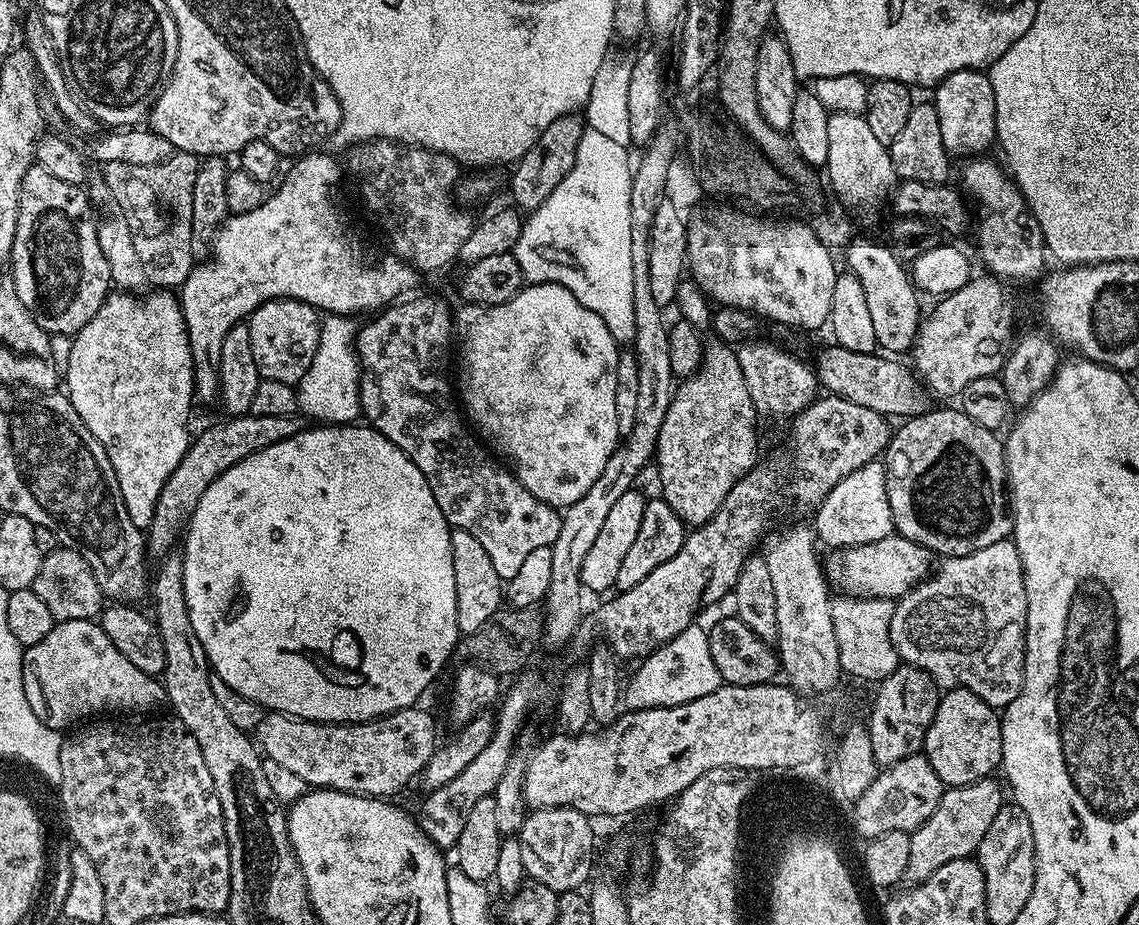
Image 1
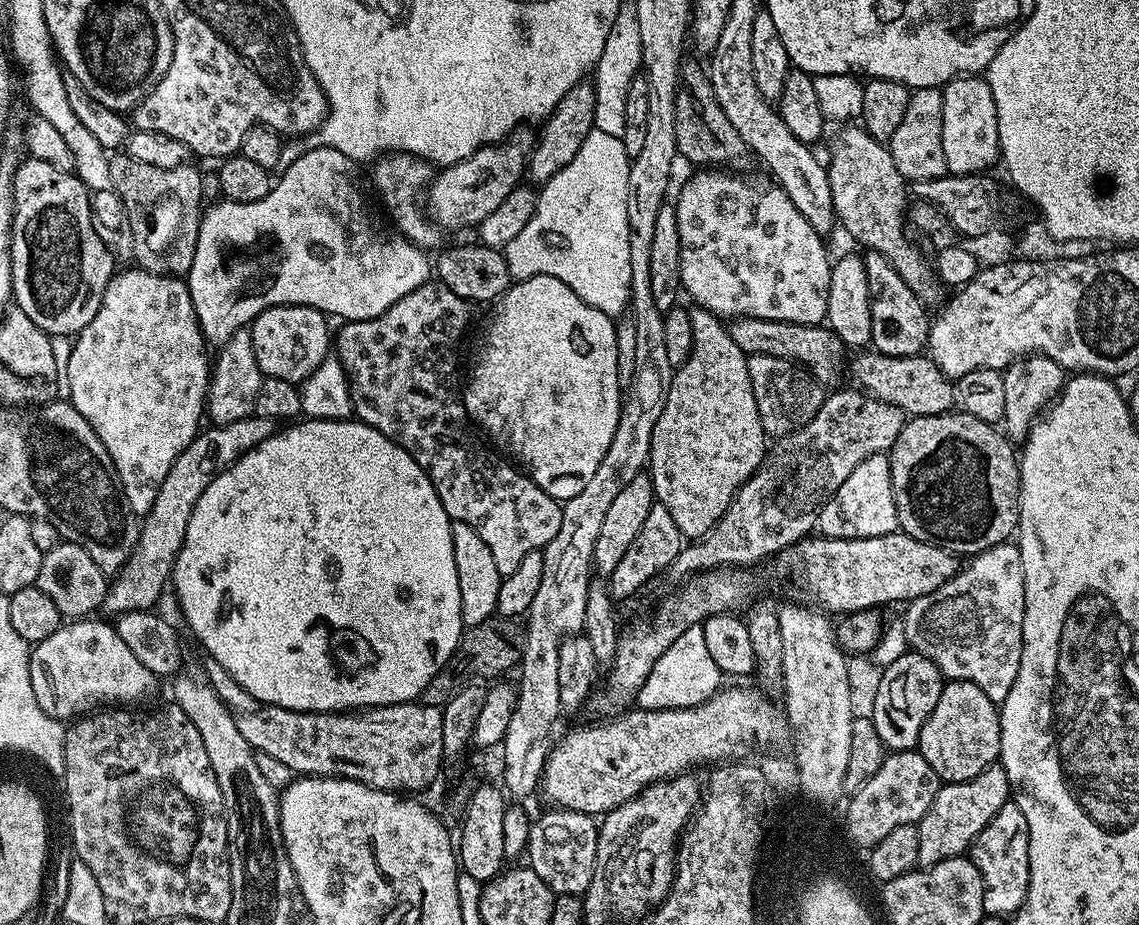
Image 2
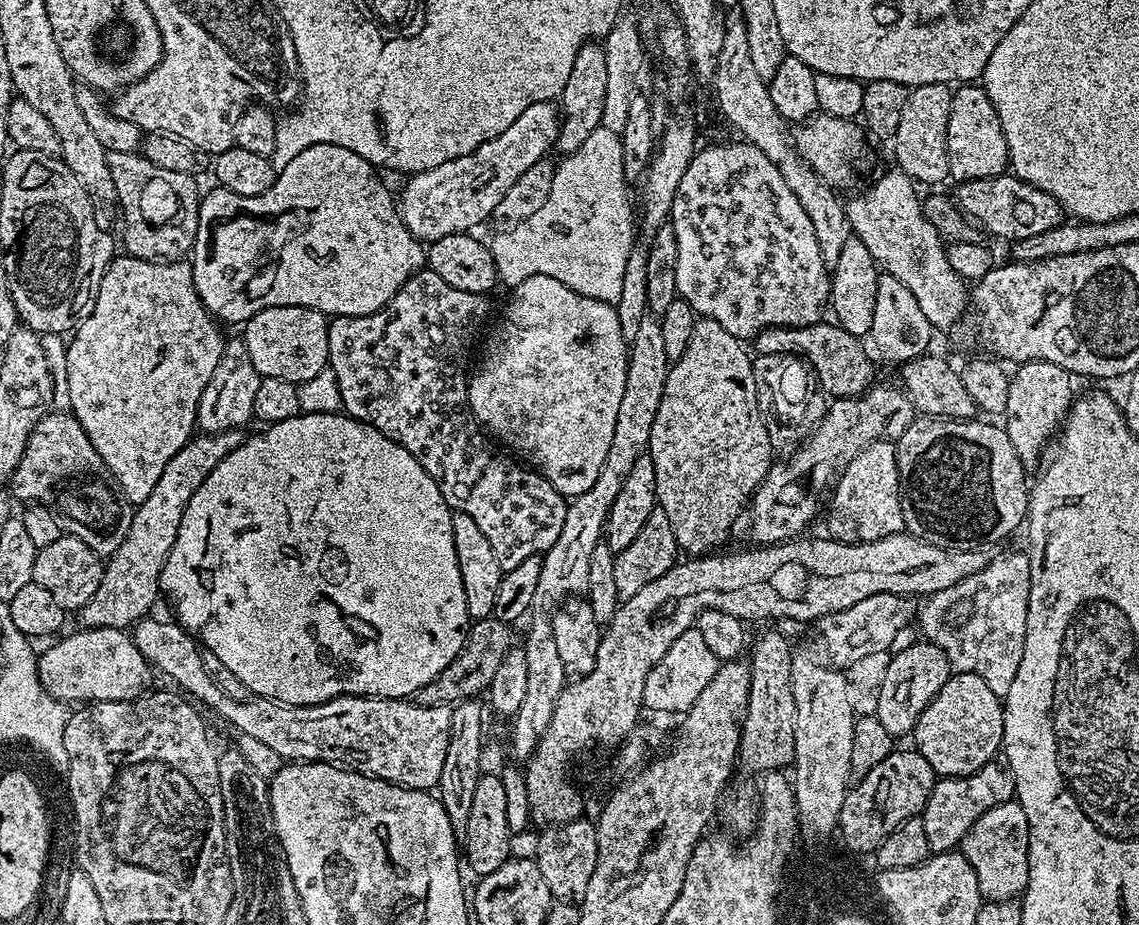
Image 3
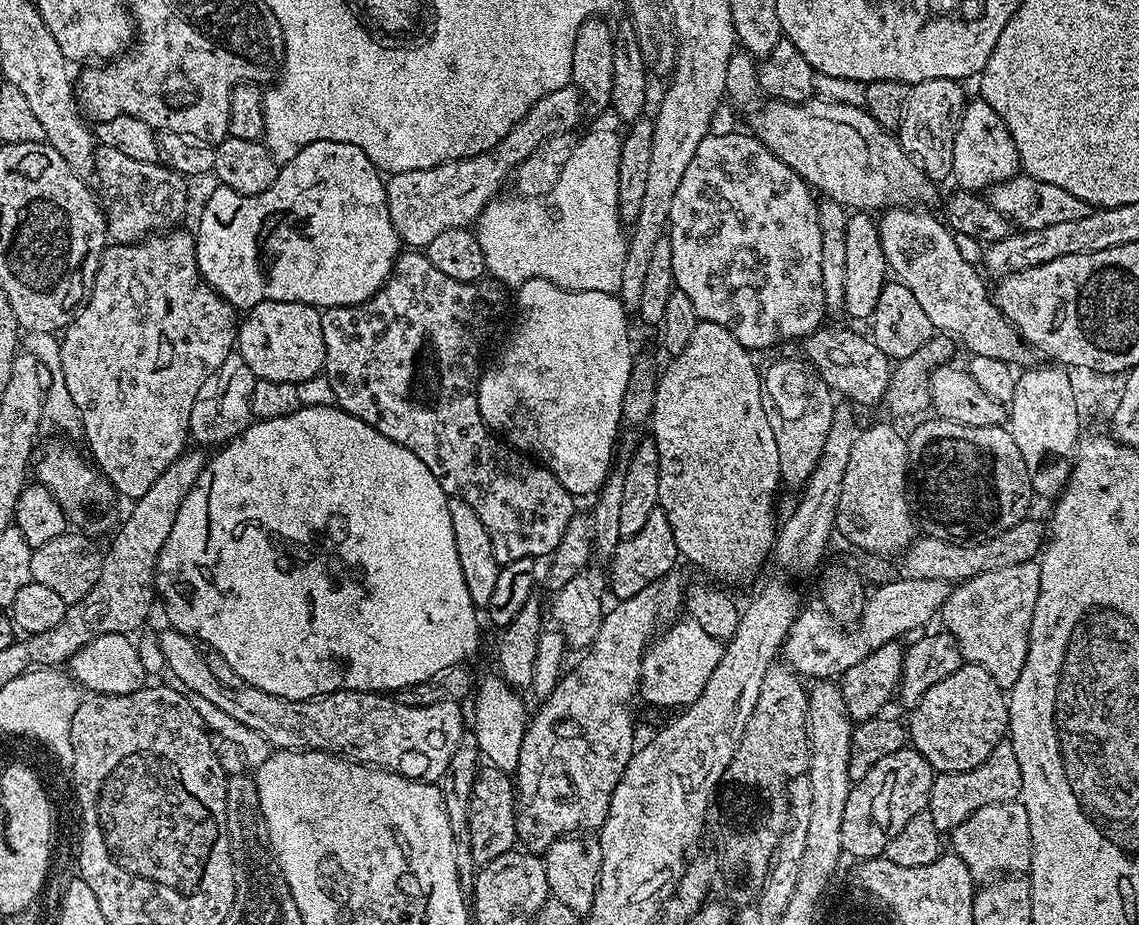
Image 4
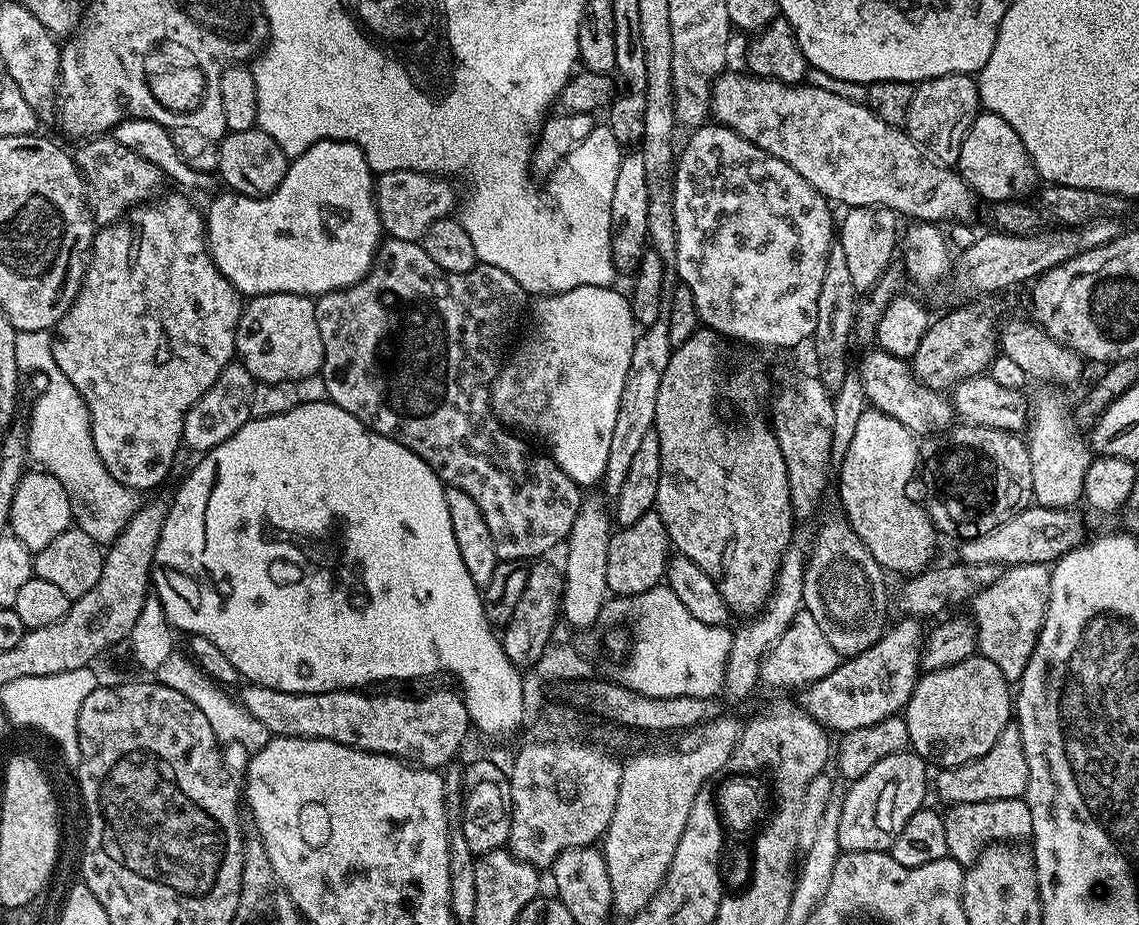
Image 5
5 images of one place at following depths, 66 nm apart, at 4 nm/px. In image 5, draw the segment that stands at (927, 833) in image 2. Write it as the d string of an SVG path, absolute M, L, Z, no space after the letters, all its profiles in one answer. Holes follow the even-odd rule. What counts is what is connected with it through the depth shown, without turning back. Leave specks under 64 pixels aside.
M1014 722L1008 723L1008 725L1006 725L1006 727L1002 730L1002 734L998 734L998 739L995 740L994 746L990 746L990 750L986 750L986 754L982 754L982 758L974 758L970 762L959 764L953 768L940 768L937 773L937 776L936 773L934 776L934 792L937 792L937 794L945 800L945 805L948 806L954 804L969 804L970 802L990 802L991 800L1001 800L1002 798L1014 798L1015 800L1021 799L1024 795L1024 791L1026 790L1026 786L1028 785L1028 771L1026 770L1026 752L1022 750L1022 736L1020 734L1020 728Z

